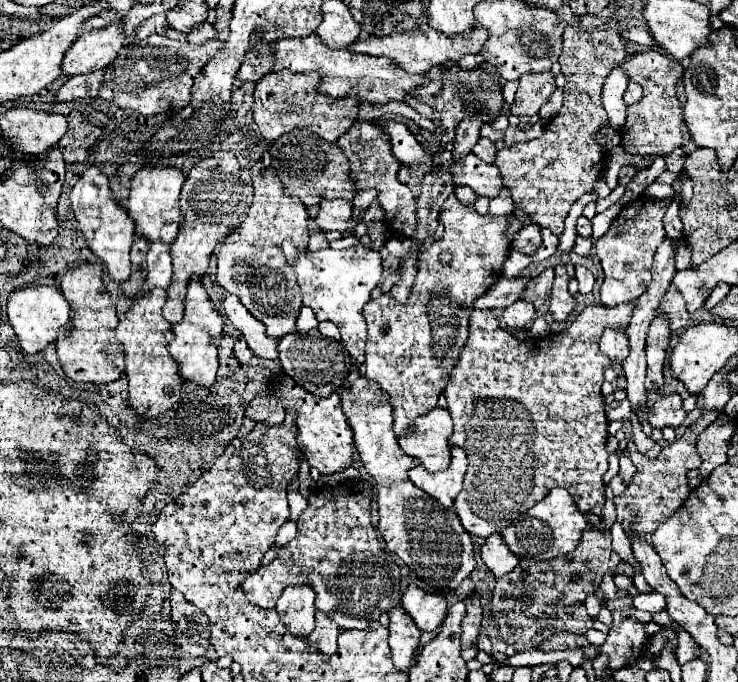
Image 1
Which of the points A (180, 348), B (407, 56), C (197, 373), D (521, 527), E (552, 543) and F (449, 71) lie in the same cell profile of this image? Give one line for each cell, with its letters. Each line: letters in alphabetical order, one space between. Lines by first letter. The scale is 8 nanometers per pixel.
A C
B
D E
F

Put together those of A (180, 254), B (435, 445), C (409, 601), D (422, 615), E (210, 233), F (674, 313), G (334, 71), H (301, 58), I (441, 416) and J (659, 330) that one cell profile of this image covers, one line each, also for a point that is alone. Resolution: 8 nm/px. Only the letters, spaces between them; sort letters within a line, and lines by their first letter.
A E
B I
C D
F
G H
J

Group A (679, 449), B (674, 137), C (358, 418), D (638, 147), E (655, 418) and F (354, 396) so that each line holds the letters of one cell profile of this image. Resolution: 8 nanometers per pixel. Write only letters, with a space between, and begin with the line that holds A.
A
B D
C F
E

